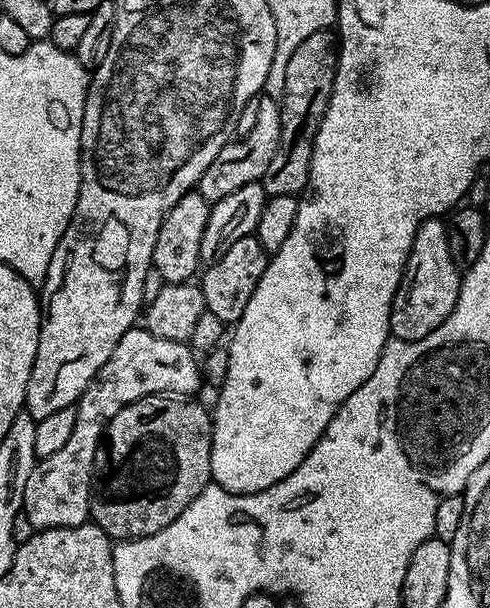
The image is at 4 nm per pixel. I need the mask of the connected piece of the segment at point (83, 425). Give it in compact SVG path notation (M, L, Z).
M132 328L121 336L117 348L109 356L107 363L101 367L99 374L87 385L87 391L79 397L75 406L77 420L73 424L73 433L69 436L65 448L53 456L36 461L31 478L25 484L23 493L23 509L25 522L32 527L32 531L52 530L53 528L69 528L82 526L88 521L91 513L91 492L93 489L93 471L95 469L95 456L97 447L104 437L109 420L121 412L129 404L142 398L151 398L154 394L164 396L195 396L199 390L199 366L196 355L187 342L173 342L161 340L153 336L145 328Z

